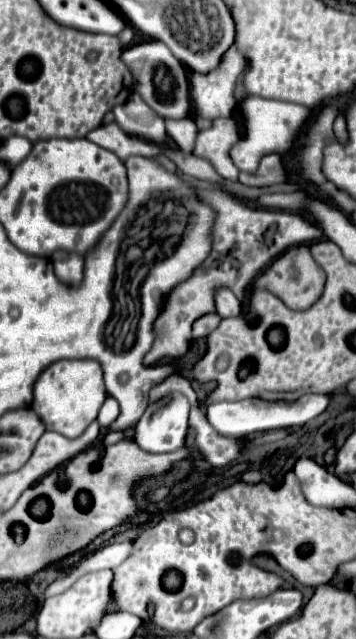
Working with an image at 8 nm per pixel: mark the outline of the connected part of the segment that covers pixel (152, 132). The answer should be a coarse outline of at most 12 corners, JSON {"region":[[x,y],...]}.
{"region":[[134,91],[112,109],[134,137],[164,145],[164,119]]}

